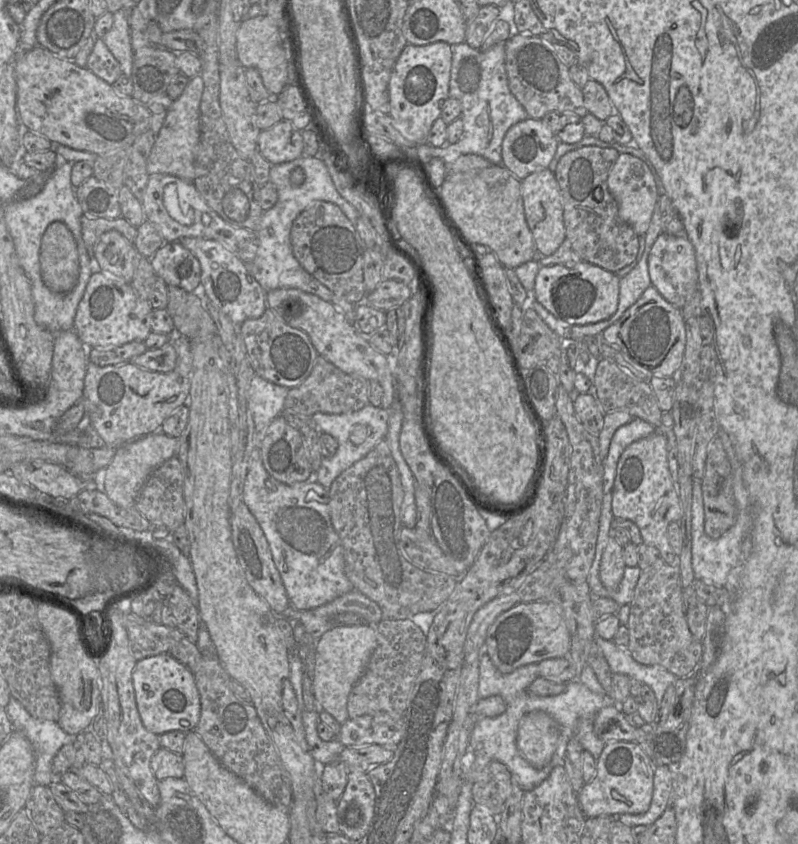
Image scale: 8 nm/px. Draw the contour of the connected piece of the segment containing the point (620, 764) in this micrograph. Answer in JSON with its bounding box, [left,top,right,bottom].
[577,741,655,818]

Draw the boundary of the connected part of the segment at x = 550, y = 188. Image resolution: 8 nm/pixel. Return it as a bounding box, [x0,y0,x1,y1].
[521,169,566,256]

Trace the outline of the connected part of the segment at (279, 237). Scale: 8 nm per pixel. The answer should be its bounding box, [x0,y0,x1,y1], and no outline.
[244,155,358,302]

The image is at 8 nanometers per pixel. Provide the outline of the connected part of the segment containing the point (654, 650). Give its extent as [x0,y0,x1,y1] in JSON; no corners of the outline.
[626,558,703,678]

